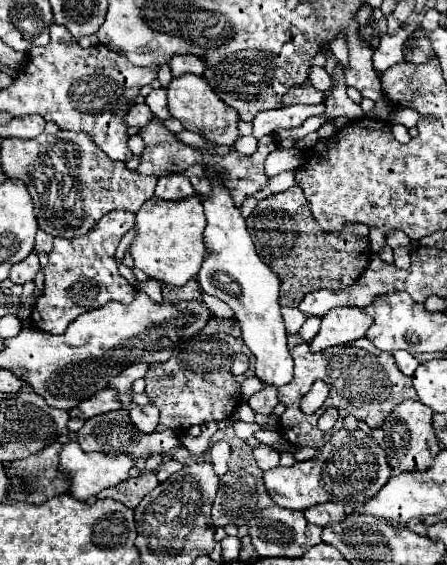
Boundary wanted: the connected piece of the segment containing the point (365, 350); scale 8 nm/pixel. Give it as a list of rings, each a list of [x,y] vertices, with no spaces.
[[[360,337],[360,339],[356,339],[348,345],[328,347],[320,353],[312,353],[310,343],[300,343],[290,353],[292,353],[292,359],[294,359],[294,379],[288,385],[278,389],[280,403],[286,405],[286,411],[284,411],[284,415],[280,417],[280,423],[278,423],[278,433],[282,433],[284,439],[290,441],[296,447],[320,449],[330,439],[330,433],[332,433],[332,431],[324,433],[324,431],[318,429],[316,421],[320,417],[320,411],[308,415],[300,409],[300,397],[308,391],[308,387],[316,379],[322,379],[330,387],[328,399],[324,401],[322,409],[336,407],[340,411],[340,415],[352,413],[358,419],[364,419],[370,427],[382,425],[384,417],[398,403],[406,401],[406,399],[418,399],[414,385],[412,385],[412,379],[398,369],[392,353],[380,351],[366,337]]]

